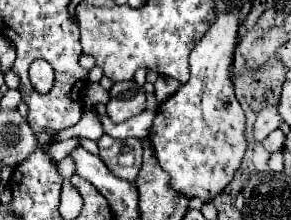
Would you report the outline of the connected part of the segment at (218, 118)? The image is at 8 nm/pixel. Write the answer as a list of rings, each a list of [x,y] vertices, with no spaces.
[[[233,16],[215,18],[211,28],[191,50],[191,78],[157,108],[149,130],[155,158],[169,174],[169,186],[187,198],[199,198],[203,204],[213,202],[231,182],[247,148],[245,114],[237,104],[229,78],[239,26],[241,20]]]

